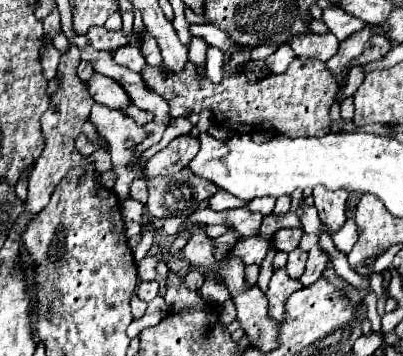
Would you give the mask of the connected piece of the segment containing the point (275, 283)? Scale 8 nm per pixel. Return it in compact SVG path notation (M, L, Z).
M275 269L273 277L269 281L269 289L265 293L267 301L269 301L269 317L273 317L275 321L283 319L283 301L287 301L287 297L295 291L301 289L301 281L299 279L291 279L287 269Z

